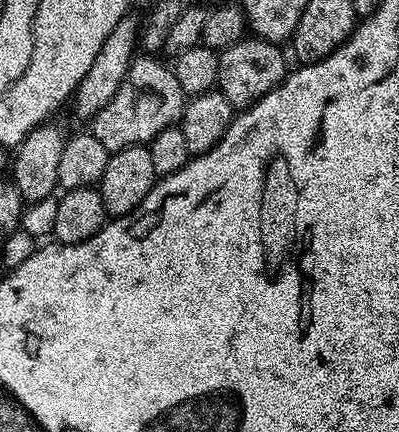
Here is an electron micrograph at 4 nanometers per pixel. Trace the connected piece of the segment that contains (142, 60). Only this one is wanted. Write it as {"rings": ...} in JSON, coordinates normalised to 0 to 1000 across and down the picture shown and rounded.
{"rings":[[[348,125],[331,139],[293,218],[273,227],[243,266],[226,271],[223,303],[263,338],[271,356],[316,343],[366,338],[404,301],[441,294],[459,275],[464,218],[444,190],[436,155],[398,141],[388,125]]]}

